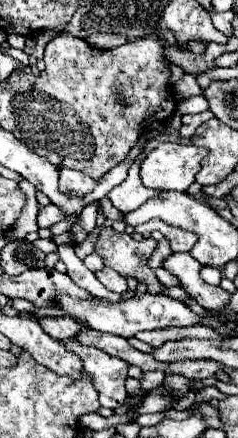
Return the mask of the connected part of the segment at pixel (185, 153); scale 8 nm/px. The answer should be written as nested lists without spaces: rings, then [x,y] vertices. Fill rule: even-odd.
[[[159,143],[151,149],[141,163],[141,181],[149,189],[171,189],[171,191],[187,191],[187,187],[195,181],[195,175],[201,169],[201,159],[207,155],[207,149],[195,145],[177,145],[177,143]]]

